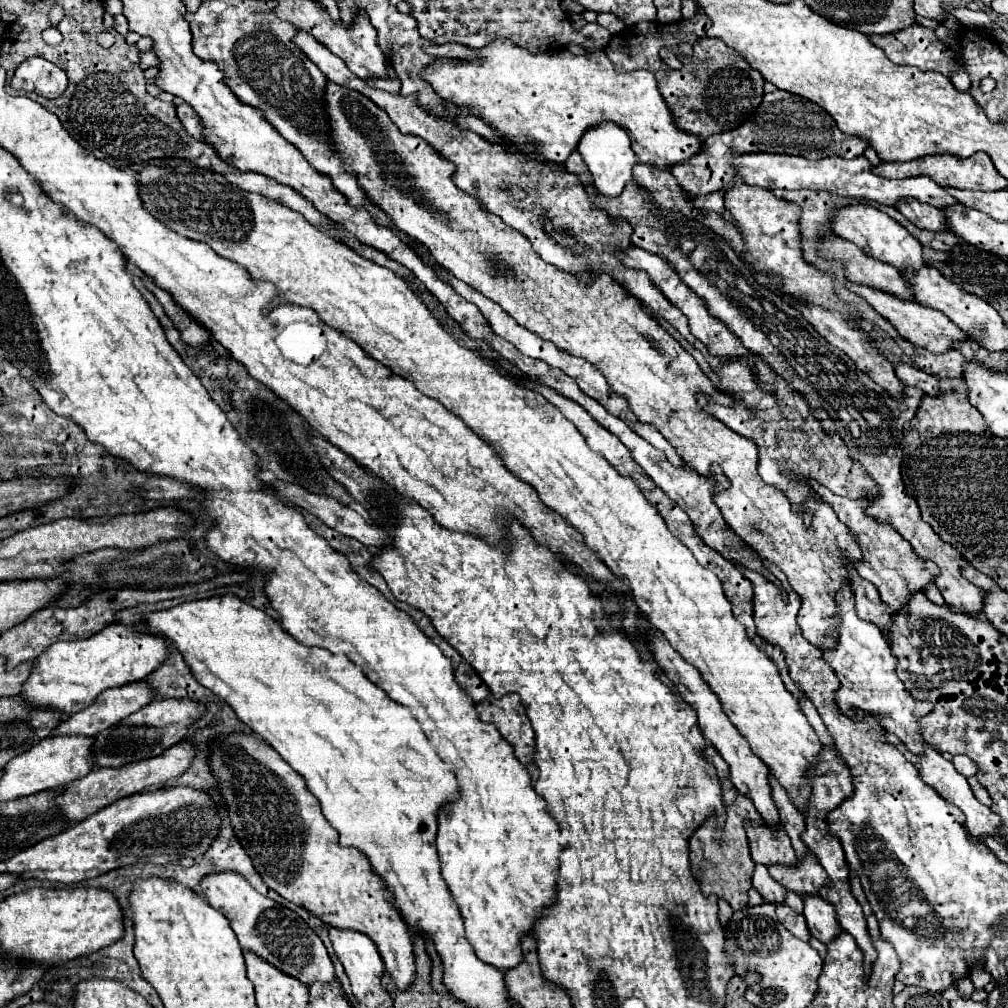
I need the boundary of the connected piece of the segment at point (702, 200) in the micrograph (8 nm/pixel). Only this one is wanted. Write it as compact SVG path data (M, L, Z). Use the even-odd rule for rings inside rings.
M717 190L717 192L713 192L713 194L699 196L699 198L697 198L697 208L703 210L703 212L717 212L717 214L723 214L723 212L725 212L723 196L725 196L725 190Z

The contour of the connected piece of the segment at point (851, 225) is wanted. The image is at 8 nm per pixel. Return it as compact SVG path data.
M847 204L839 210L835 210L831 220L833 220L833 230L837 232L837 236L861 246L861 250L865 250L865 254L869 254L881 262L889 262L891 266L897 266L897 270L907 270L907 268L917 270L917 268L925 266L925 260L921 256L921 244L901 224L897 224L893 218L889 218L885 212L877 210L875 206Z

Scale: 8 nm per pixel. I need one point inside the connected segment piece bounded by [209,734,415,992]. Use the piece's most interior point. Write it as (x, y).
(280, 823)

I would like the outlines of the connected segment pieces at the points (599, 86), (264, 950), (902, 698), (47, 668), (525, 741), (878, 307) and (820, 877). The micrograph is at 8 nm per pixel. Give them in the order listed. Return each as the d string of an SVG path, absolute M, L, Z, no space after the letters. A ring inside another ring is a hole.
M497 40L497 42L489 42L487 46L483 46L483 48L479 50L479 56L481 56L481 60L457 60L457 58L449 58L449 56L437 58L437 60L429 62L429 66L425 66L425 68L421 70L421 78L423 78L425 82L429 82L429 84L433 86L433 90L435 90L443 100L451 100L451 102L457 104L457 106L469 108L475 116L481 116L481 118L483 118L485 122L489 122L495 130L503 132L507 138L513 138L517 144L525 144L525 136L533 138L533 140L537 142L537 148L531 148L531 150L535 150L537 154L545 156L545 158L551 160L551 162L565 162L565 160L569 158L569 154L577 150L577 144L579 144L581 136L585 134L585 130L591 128L591 126L595 126L595 124L599 124L599 122L603 122L603 120L615 122L617 126L621 126L623 130L627 130L627 134L629 134L629 138L631 138L631 148L633 148L633 152L637 154L637 158L639 158L641 162L649 162L649 160L653 160L653 158L657 156L659 160L665 160L667 164L673 166L673 164L677 164L677 162L681 162L681 160L691 158L693 154L697 154L697 150L699 150L701 144L703 144L701 138L677 130L677 126L673 124L673 116L669 114L669 110L667 110L667 106L665 106L665 100L661 98L661 94L659 94L659 90L657 90L655 76L653 76L651 72L647 72L647 70L635 70L635 72L627 72L627 74L615 74L613 64L611 64L609 58L603 54L603 50L587 52L587 54L583 54L583 56L575 56L575 54L571 54L569 50L533 54L533 52L523 50L521 46L517 46L517 44L511 42L511 40Z
M217 872L205 876L205 880L201 880L201 890L205 892L209 904L229 920L245 952L257 954L283 974L289 974L303 984L327 984L335 980L335 968L325 944L299 914L259 894L249 886L249 882L245 882L245 878L233 872Z
M843 586L837 594L837 618L841 620L839 626L839 644L835 650L823 650L825 662L837 672L837 678L841 682L841 688L837 692L837 704L847 716L855 716L859 710L867 716L883 720L883 726L895 734L897 738L905 740L905 746L911 752L923 752L925 740L919 730L919 718L927 716L933 710L931 702L919 702L915 700L903 686L903 682L897 678L897 658L891 654L891 648L887 646L883 632L857 616L855 612L855 598L847 586Z
M109 624L101 632L71 642L51 644L33 666L29 680L23 684L23 696L31 706L49 706L67 714L85 710L95 698L107 690L143 680L155 672L171 654L165 638L157 634L137 632L131 626Z
M517 694L499 698L499 706L487 702L479 704L477 712L483 722L493 722L499 728L501 736L515 748L515 756L525 766L535 760L535 732Z
M847 282L847 288L861 296L869 306L873 306L873 310L877 314L881 314L883 318L887 318L893 328L905 338L909 340L911 344L919 346L919 348L925 348L925 350L933 350L937 354L943 354L945 350L951 350L951 342L959 342L959 340L965 340L965 332L957 326L953 326L953 322L949 322L949 318L945 318L945 314L941 314L939 310L933 310L933 308L925 308L913 300L901 300L885 290L877 290L873 286L861 286L861 284L855 284L855 282Z
M807 854L807 858L801 860L793 870L785 866L771 866L769 874L785 890L791 890L799 896L815 896L819 894L821 886L829 886L829 878L813 854Z

